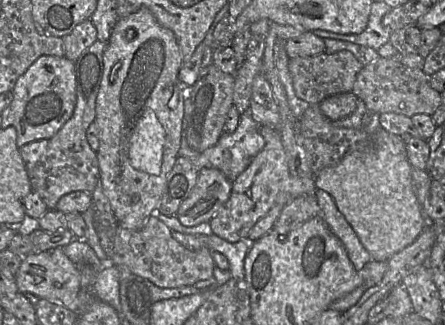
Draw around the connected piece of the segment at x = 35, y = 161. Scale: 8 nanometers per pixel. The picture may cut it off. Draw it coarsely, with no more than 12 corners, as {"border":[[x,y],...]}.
{"border":[[107,42],[75,60],[76,103],[53,137],[19,148],[48,209],[99,184],[86,131]]}

